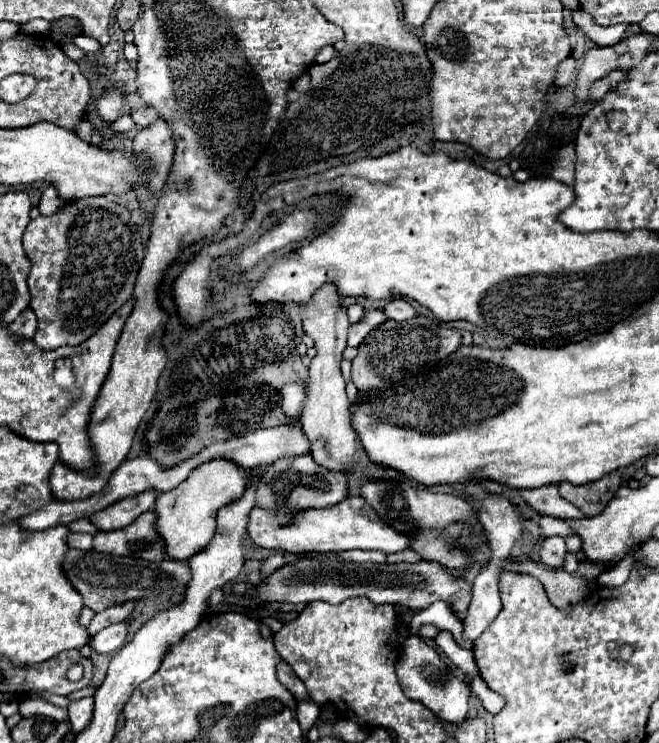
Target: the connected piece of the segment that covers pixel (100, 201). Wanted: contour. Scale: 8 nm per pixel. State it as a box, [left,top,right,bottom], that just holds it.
[23,195,143,351]

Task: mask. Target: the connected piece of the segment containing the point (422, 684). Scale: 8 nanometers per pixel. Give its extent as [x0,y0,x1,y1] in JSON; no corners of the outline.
[395,635,469,723]

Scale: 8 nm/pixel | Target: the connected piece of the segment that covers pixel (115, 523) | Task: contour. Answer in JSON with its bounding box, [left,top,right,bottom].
[91,489,157,531]

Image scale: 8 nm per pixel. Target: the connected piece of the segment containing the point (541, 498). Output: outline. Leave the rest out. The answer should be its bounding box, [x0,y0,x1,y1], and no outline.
[519,485,583,519]

